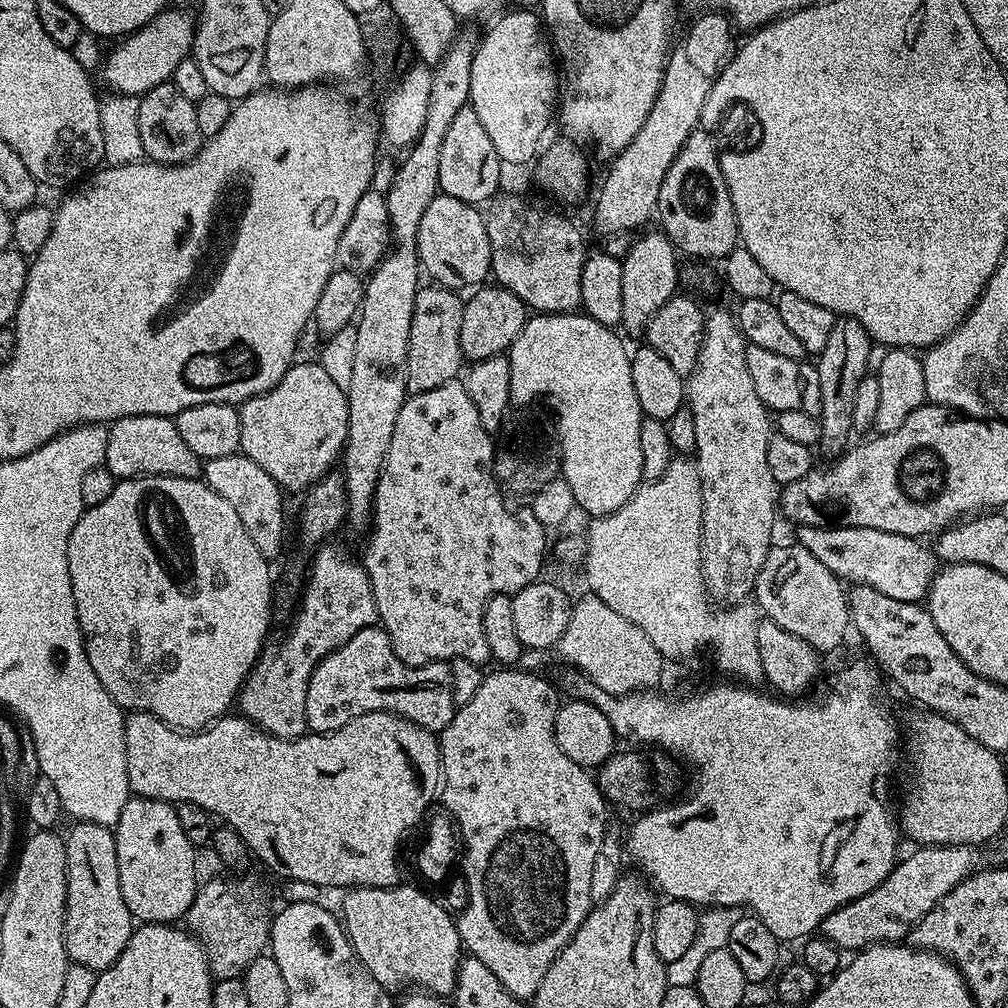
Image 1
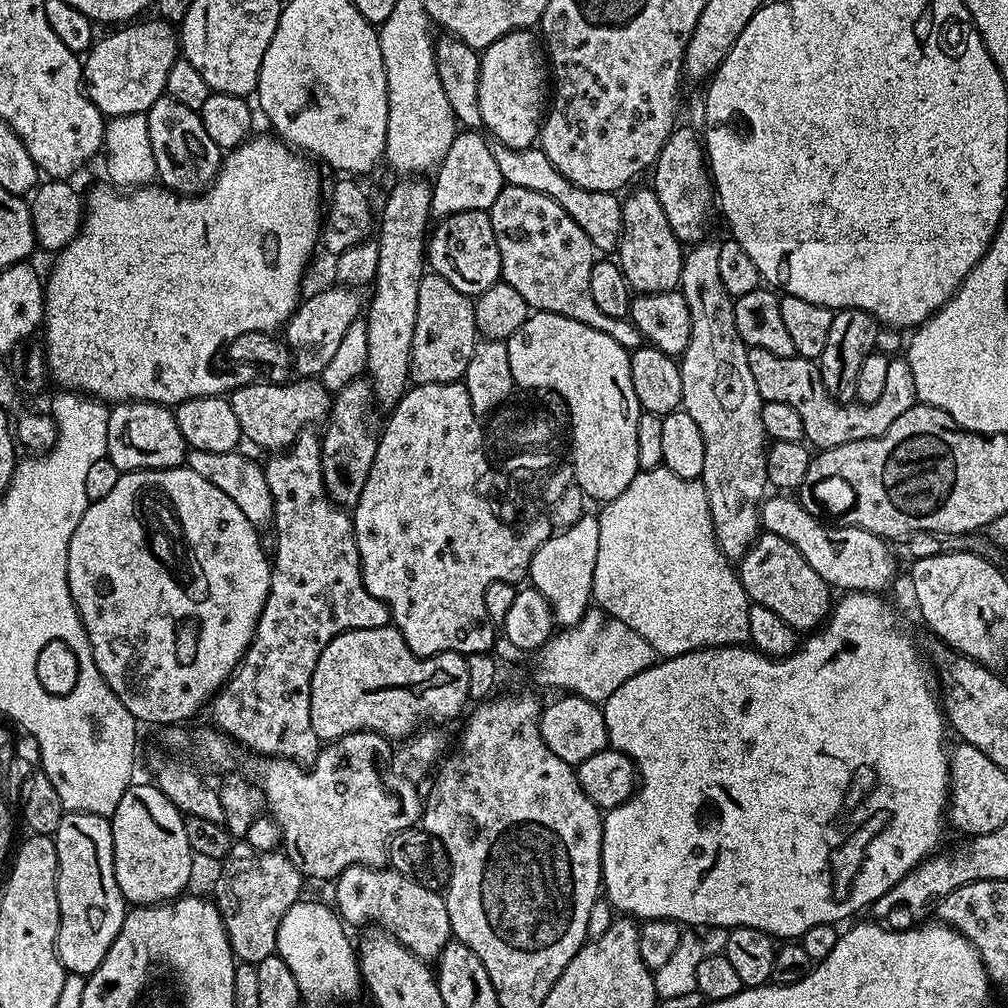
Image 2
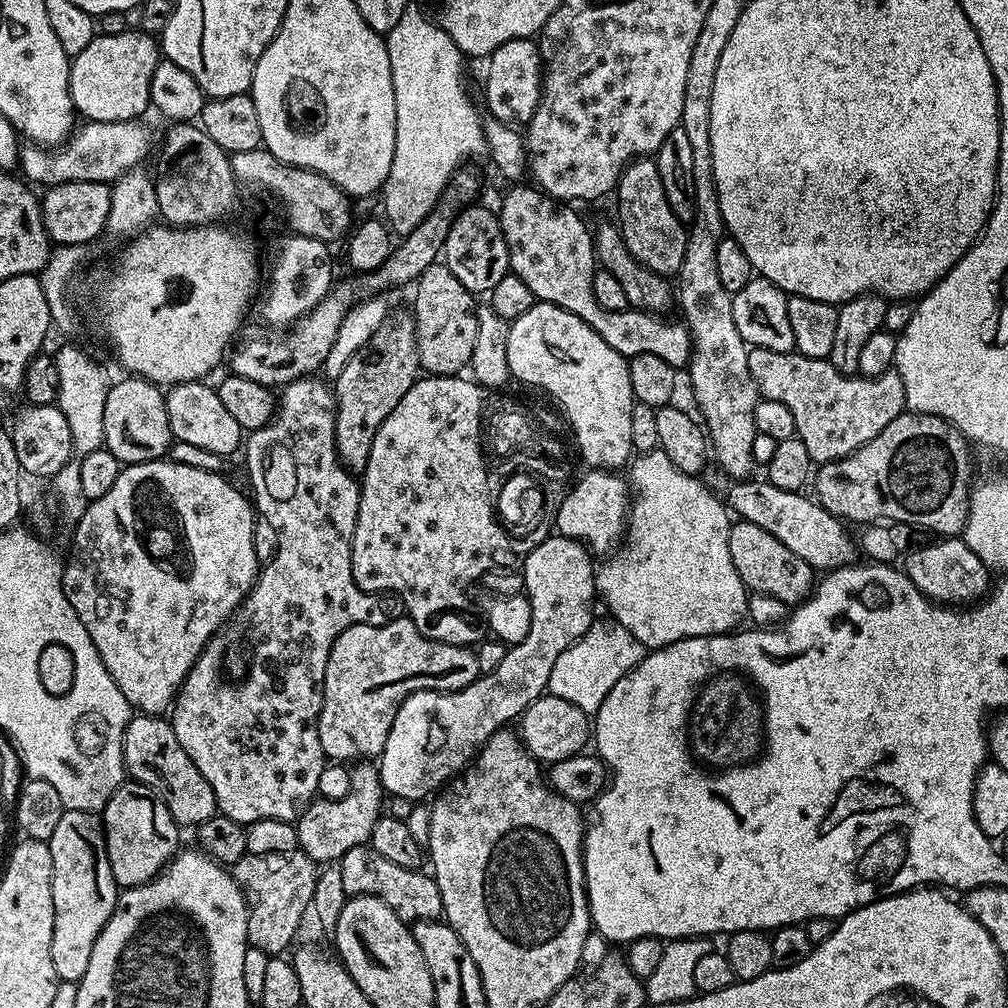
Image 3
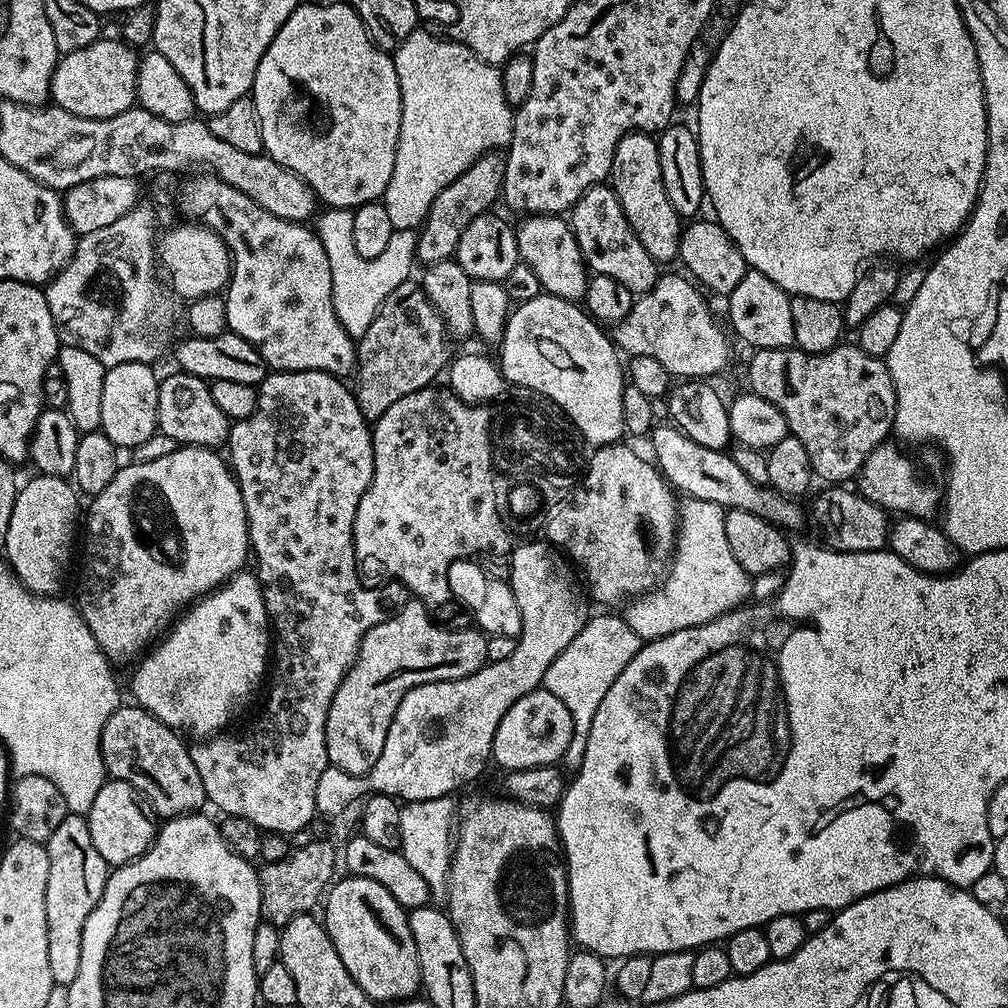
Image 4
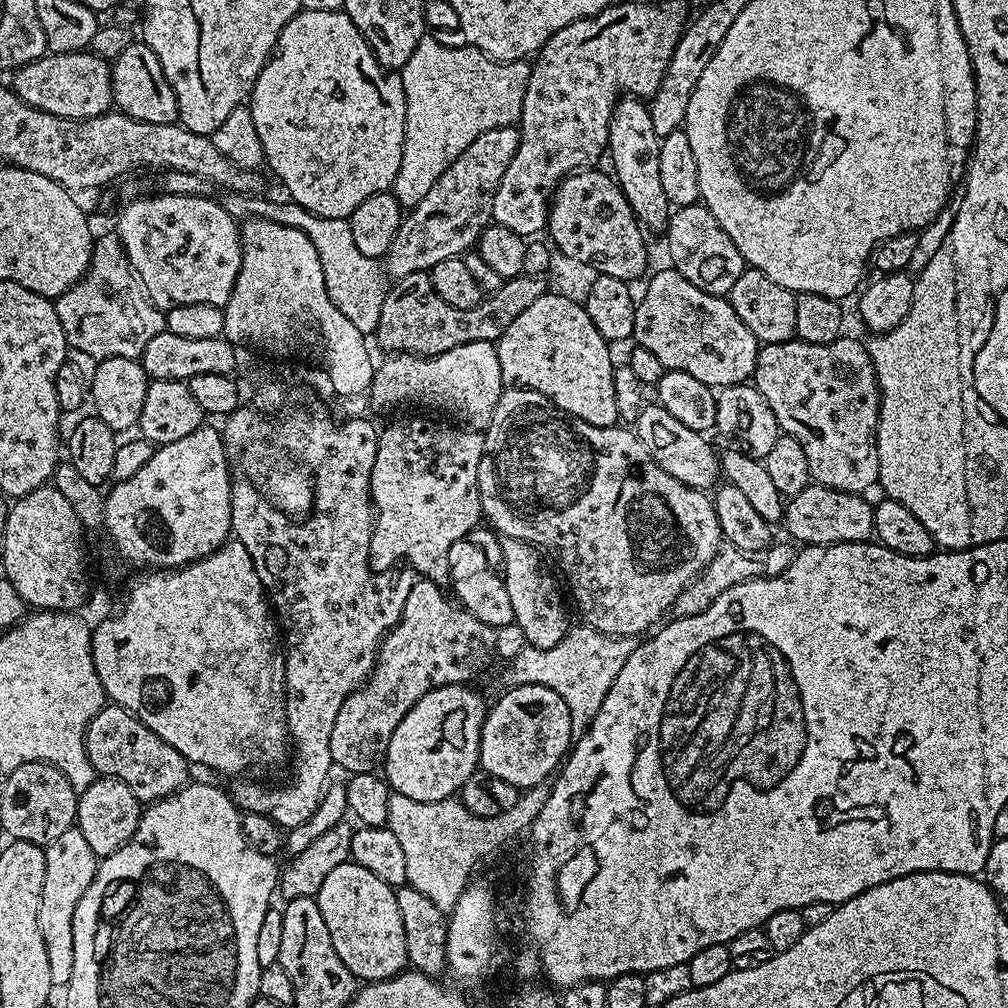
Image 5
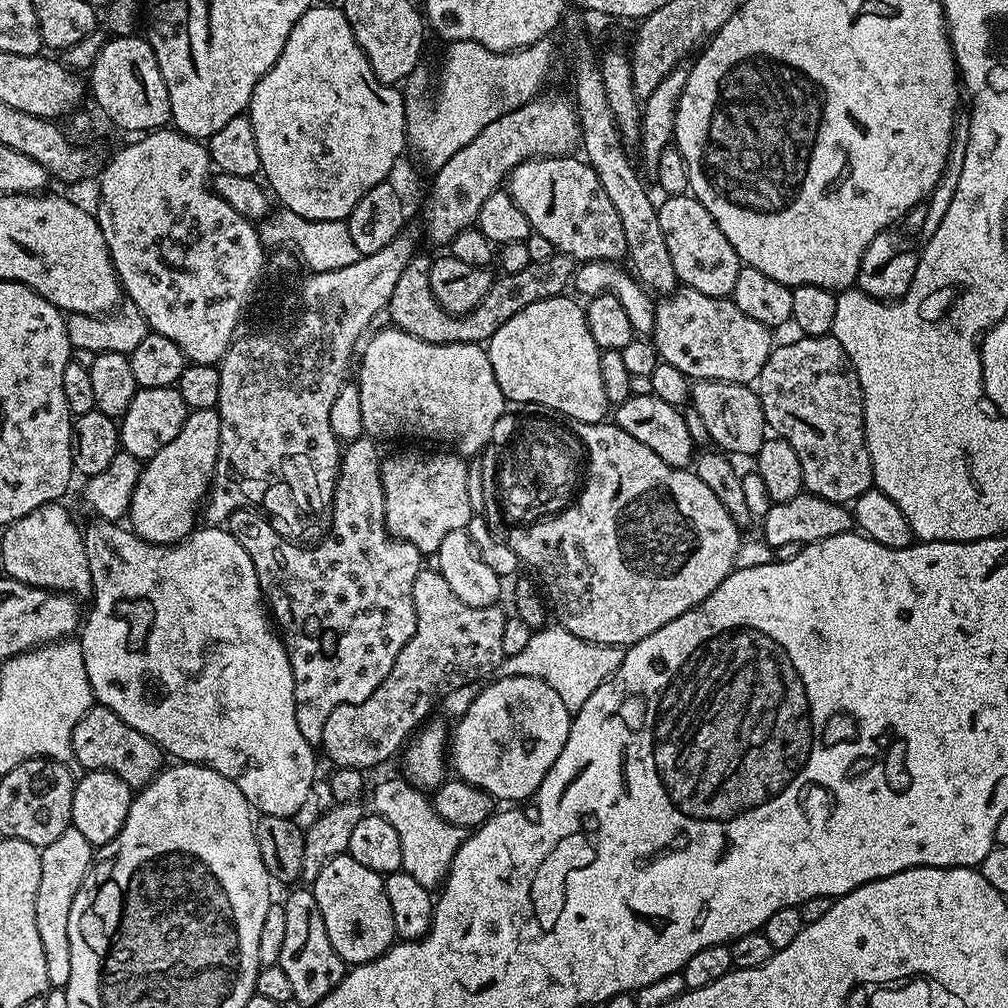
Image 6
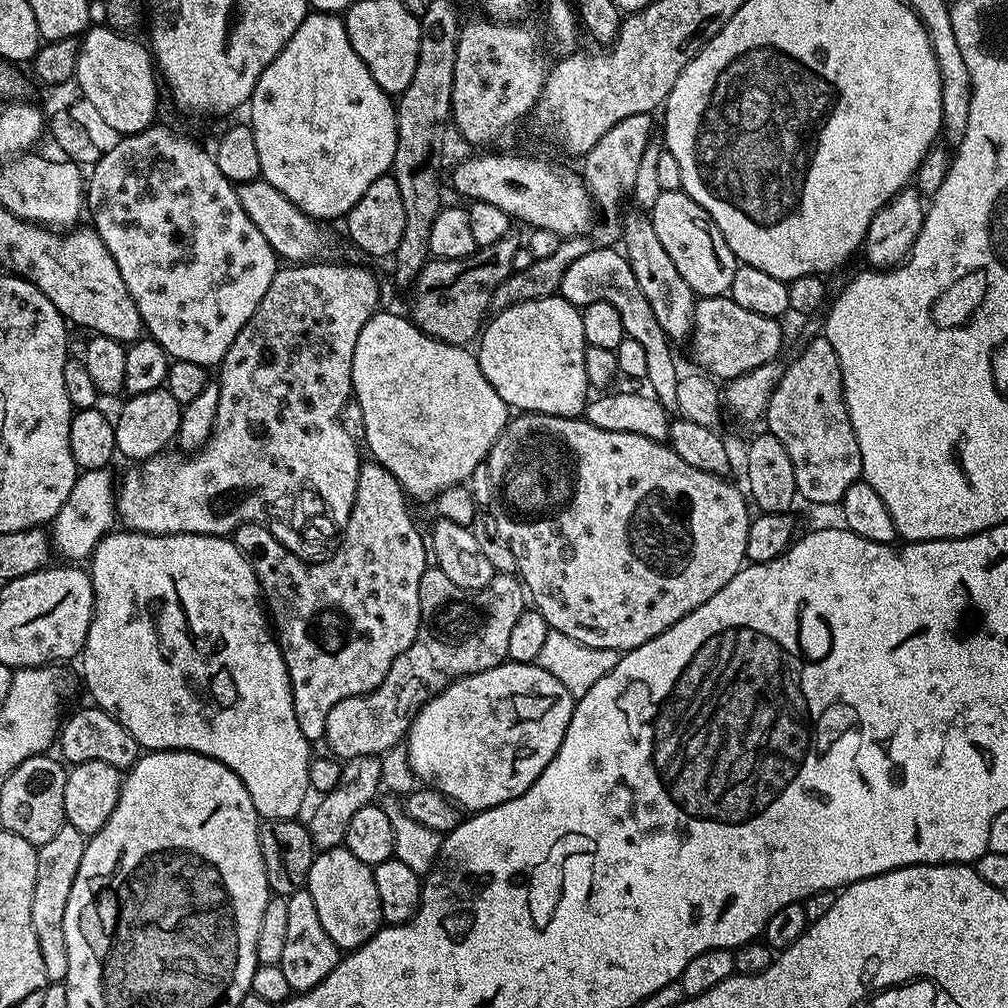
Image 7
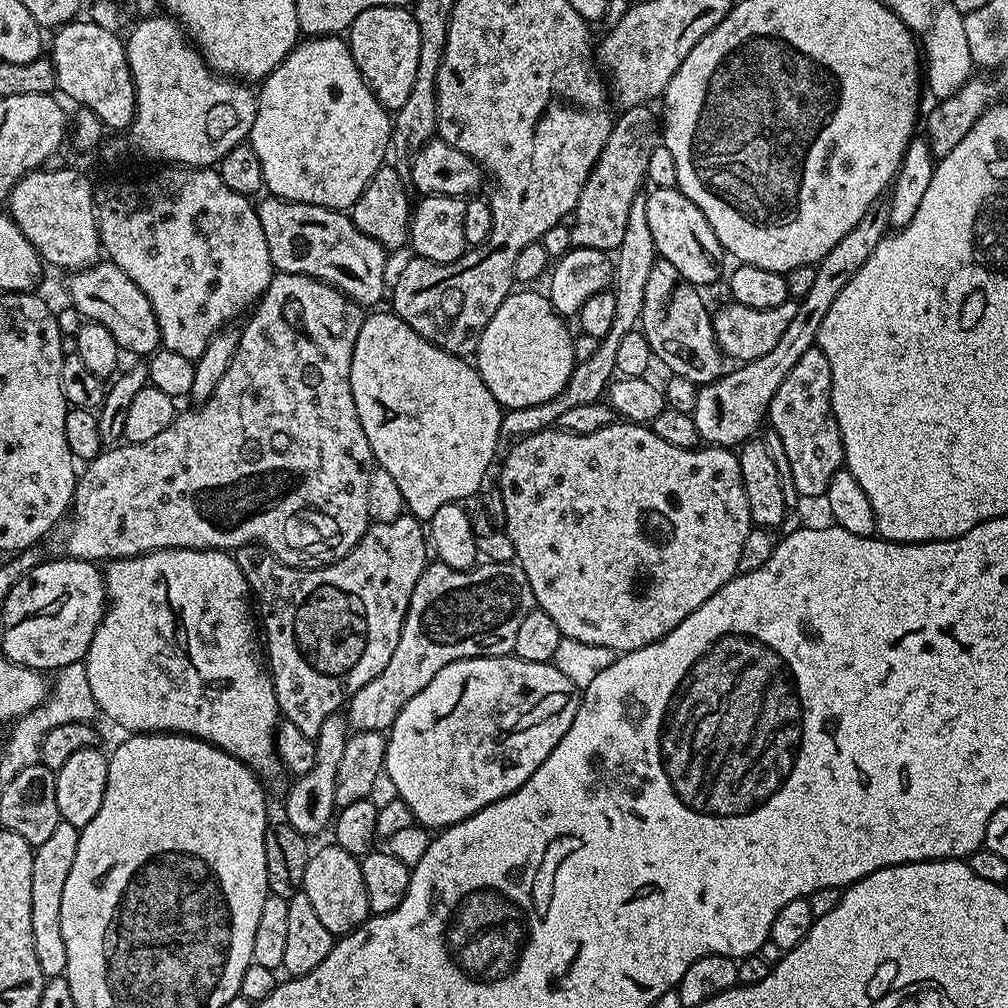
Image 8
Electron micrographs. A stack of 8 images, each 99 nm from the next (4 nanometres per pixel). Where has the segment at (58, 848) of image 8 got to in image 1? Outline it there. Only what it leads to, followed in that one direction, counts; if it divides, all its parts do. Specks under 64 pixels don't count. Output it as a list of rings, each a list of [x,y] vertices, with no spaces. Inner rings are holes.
[[[76,822],[66,832],[66,910],[64,945],[71,963],[89,967],[97,974],[105,972],[122,954],[134,931],[134,917],[122,898],[118,882],[116,838],[111,827]]]

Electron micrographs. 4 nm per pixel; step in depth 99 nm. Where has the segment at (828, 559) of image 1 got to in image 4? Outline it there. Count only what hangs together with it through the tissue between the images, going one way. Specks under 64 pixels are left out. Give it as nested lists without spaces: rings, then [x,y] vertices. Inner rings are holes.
[[[668,422],[653,427],[650,433],[651,440],[652,452],[656,455],[654,463],[677,493],[685,492],[683,494],[685,497],[702,502],[714,502],[726,510],[730,508],[750,510],[750,514],[758,514],[763,520],[775,524],[781,530],[803,526],[804,512],[796,505],[799,503],[795,499],[773,492],[767,486],[759,488],[744,473],[743,466],[734,457],[727,456],[729,454],[727,451],[700,446]]]

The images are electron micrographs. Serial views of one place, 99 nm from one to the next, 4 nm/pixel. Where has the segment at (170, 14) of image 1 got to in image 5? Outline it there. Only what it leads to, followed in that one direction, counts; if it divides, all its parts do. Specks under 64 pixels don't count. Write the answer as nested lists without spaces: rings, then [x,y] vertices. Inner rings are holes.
[[[90,50],[67,52],[66,54],[58,54],[57,52],[45,54],[39,60],[24,64],[11,73],[10,87],[18,94],[18,98],[22,98],[30,106],[71,120],[89,120],[95,116],[101,116],[103,112],[109,111],[113,107],[112,69],[109,61],[96,56]]]

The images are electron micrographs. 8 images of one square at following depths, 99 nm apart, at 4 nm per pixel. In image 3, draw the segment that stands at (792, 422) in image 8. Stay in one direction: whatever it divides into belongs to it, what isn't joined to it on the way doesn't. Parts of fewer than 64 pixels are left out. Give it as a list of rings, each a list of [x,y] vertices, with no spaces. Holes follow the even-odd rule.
[[[749,347],[748,361],[757,393],[763,399],[782,402],[782,406],[790,409],[790,414],[794,414],[796,436],[804,443],[813,465],[816,466],[840,460],[870,442],[870,438],[878,438],[878,434],[882,434],[882,430],[886,430],[886,426],[890,426],[890,422],[894,422],[894,418],[898,418],[906,408],[902,378],[894,370],[869,378],[842,373],[828,359],[806,358],[795,350],[779,352],[754,347]]]

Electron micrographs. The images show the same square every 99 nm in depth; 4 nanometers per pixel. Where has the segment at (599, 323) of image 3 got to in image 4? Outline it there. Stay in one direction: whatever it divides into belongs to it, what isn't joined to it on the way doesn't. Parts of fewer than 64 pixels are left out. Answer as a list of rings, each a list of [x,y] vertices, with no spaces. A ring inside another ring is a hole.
[[[528,214],[521,220],[524,221],[515,225],[520,258],[537,275],[541,289],[550,296],[583,301],[590,272],[582,258],[578,238],[574,238],[571,223],[560,214]],[[661,275],[649,292],[633,299],[630,314],[611,329],[611,339],[617,349],[629,357],[645,356],[662,362],[669,377],[712,378],[710,376],[718,375],[727,366],[732,348],[728,345],[725,325],[716,321],[703,295],[687,275]]]

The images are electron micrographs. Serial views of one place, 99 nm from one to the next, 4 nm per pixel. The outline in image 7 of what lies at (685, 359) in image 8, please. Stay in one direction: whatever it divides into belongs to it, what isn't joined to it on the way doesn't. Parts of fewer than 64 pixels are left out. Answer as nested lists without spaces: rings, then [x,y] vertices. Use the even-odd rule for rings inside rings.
[[[642,212],[623,217],[621,245],[632,272],[654,311],[662,330],[672,342],[687,341],[692,334],[693,314],[696,312],[696,295],[689,283],[678,273],[678,266],[671,261],[655,233],[651,219]]]

